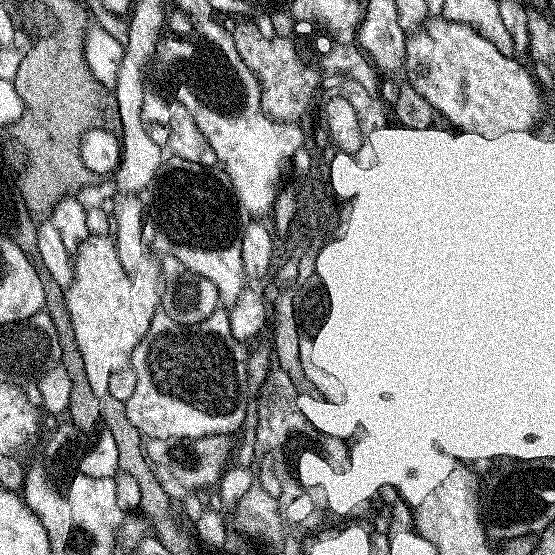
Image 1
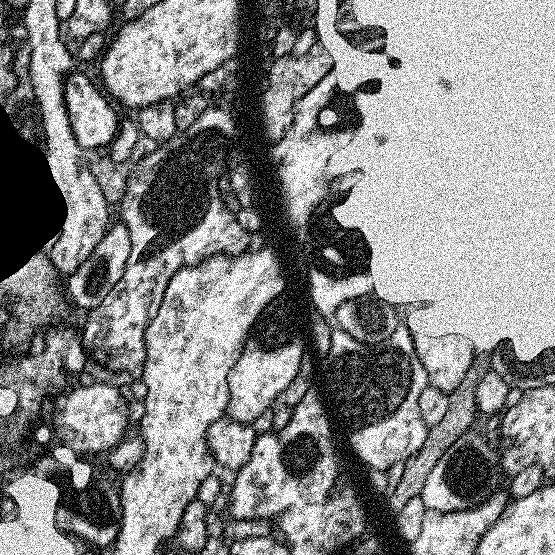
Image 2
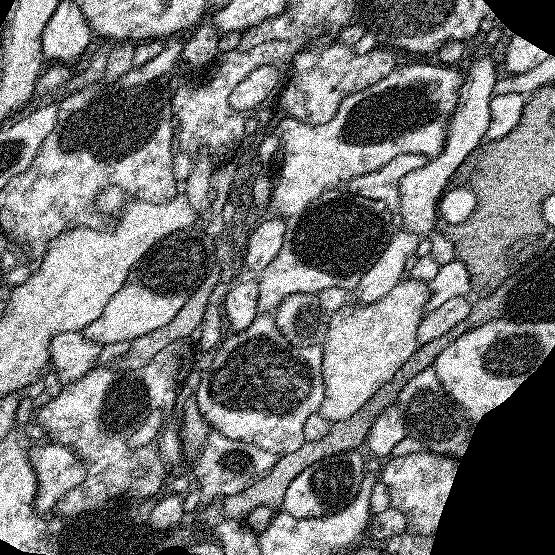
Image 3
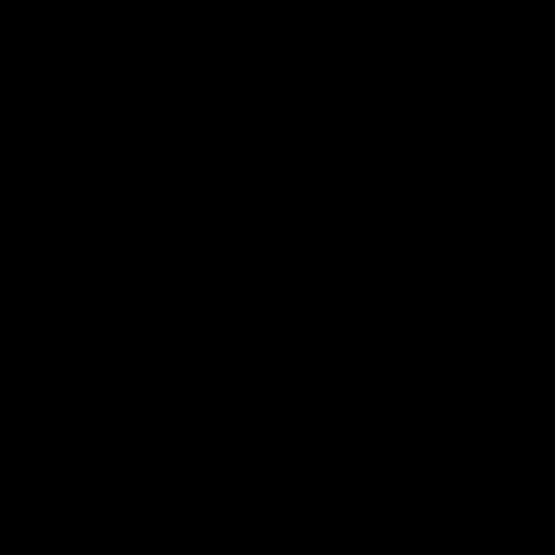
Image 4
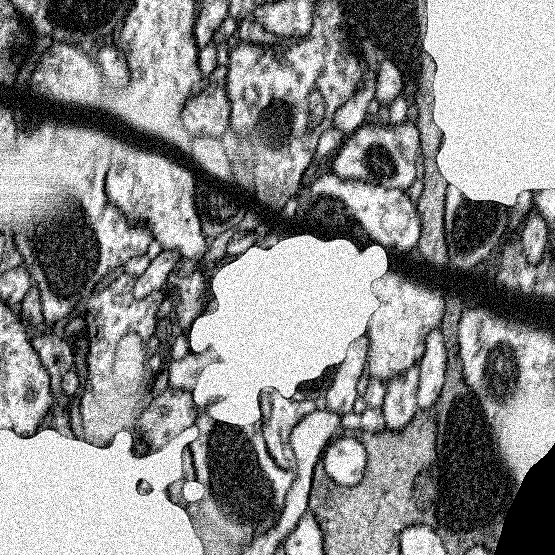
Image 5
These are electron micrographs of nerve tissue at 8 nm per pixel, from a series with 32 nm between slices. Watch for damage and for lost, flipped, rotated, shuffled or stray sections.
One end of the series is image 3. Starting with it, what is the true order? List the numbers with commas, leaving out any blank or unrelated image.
3, 1, 5, 2

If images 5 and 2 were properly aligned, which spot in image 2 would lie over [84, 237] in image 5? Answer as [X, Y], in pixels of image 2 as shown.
[181, 228]

